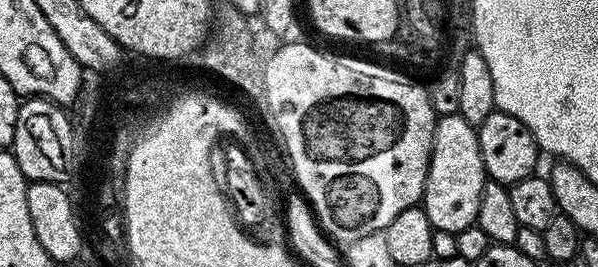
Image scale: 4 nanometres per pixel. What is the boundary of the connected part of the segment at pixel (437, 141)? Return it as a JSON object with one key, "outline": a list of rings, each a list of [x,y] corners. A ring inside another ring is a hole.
{"outline":[[[459,113],[441,114],[436,120],[436,132],[432,135],[432,159],[428,162],[428,180],[422,200],[433,229],[455,233],[476,226],[478,201],[482,199],[485,182],[486,172],[477,128]]]}

